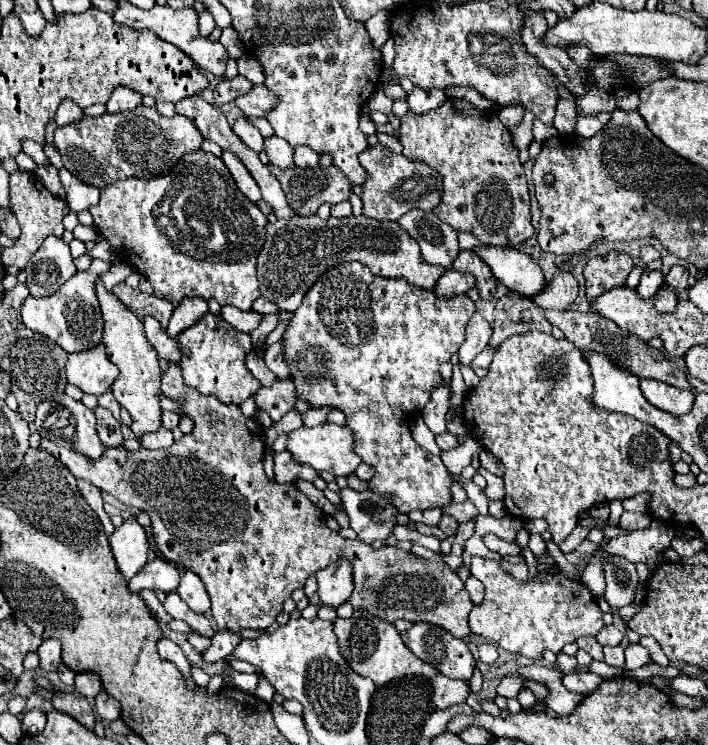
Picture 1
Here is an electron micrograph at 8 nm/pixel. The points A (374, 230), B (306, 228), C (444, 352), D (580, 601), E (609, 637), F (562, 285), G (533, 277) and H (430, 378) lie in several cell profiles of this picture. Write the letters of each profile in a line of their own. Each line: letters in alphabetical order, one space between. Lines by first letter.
A B
C H
D
E
F
G

